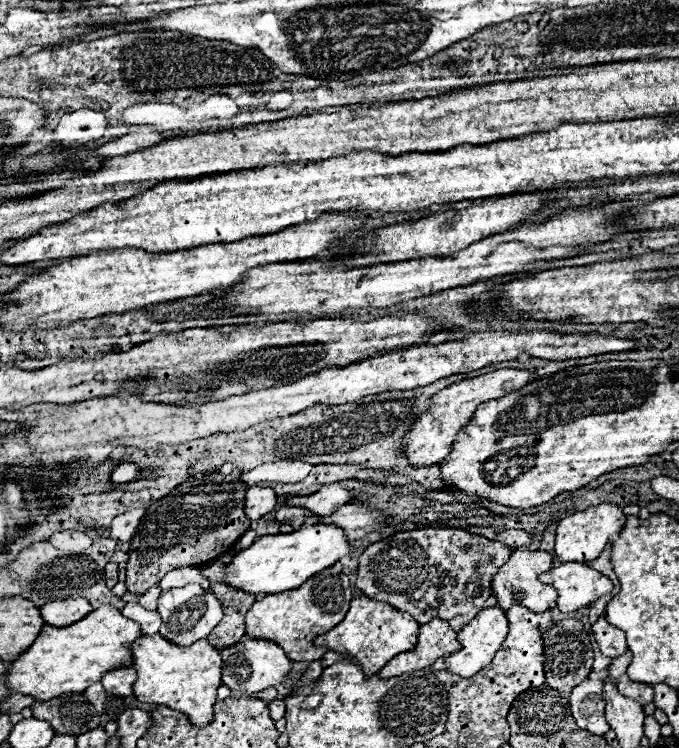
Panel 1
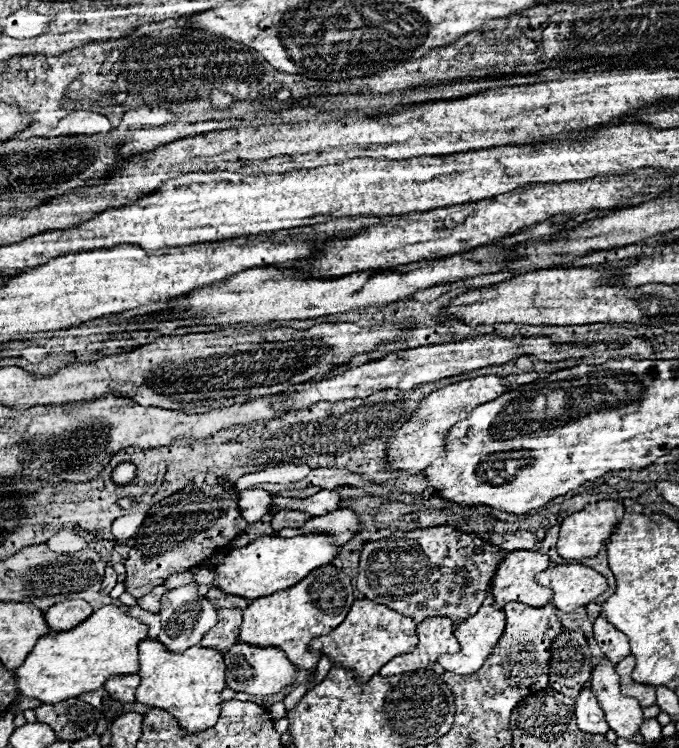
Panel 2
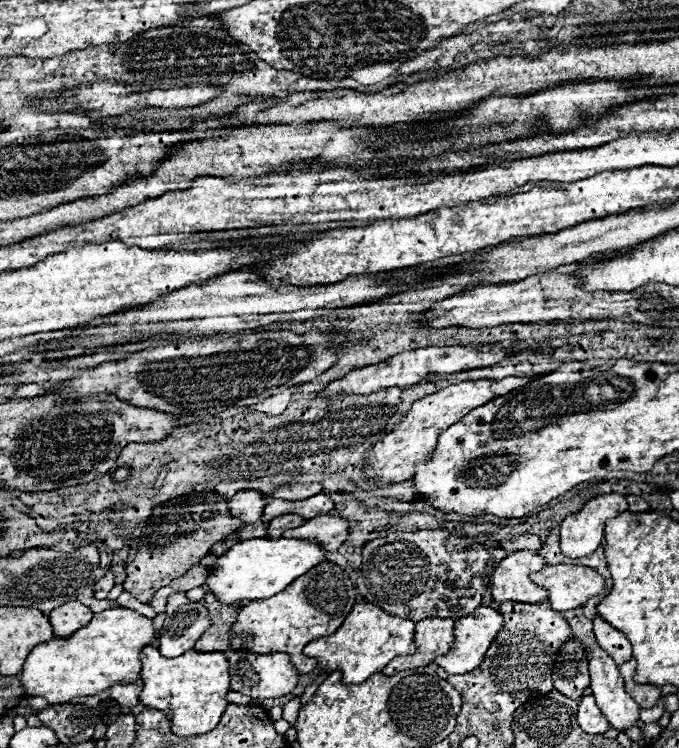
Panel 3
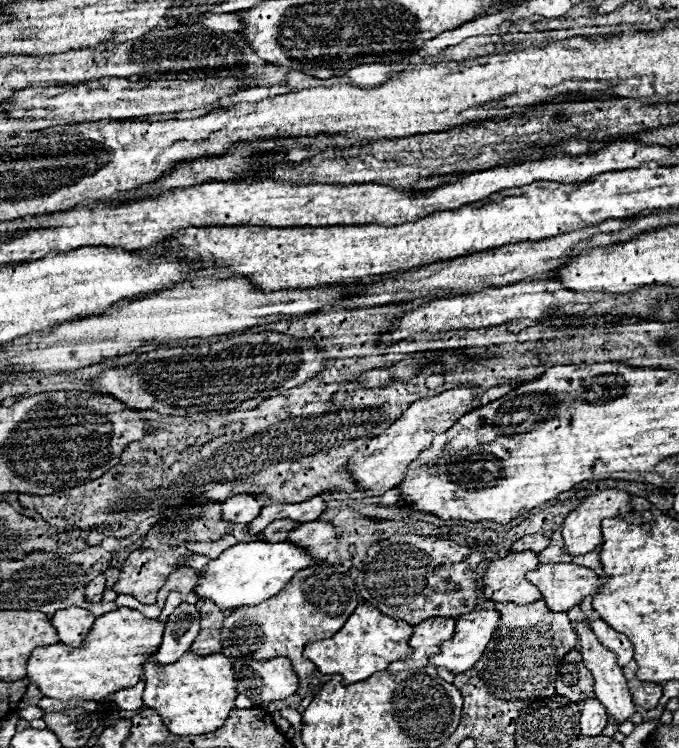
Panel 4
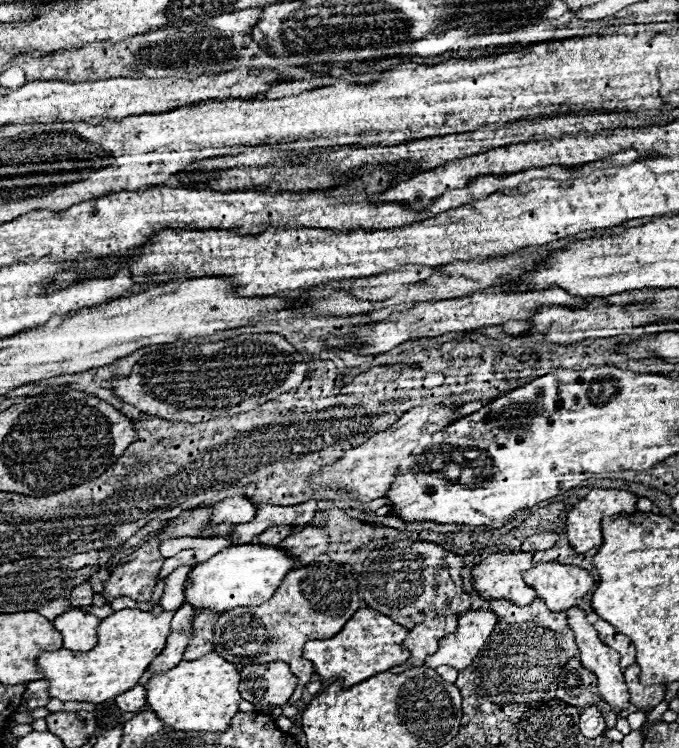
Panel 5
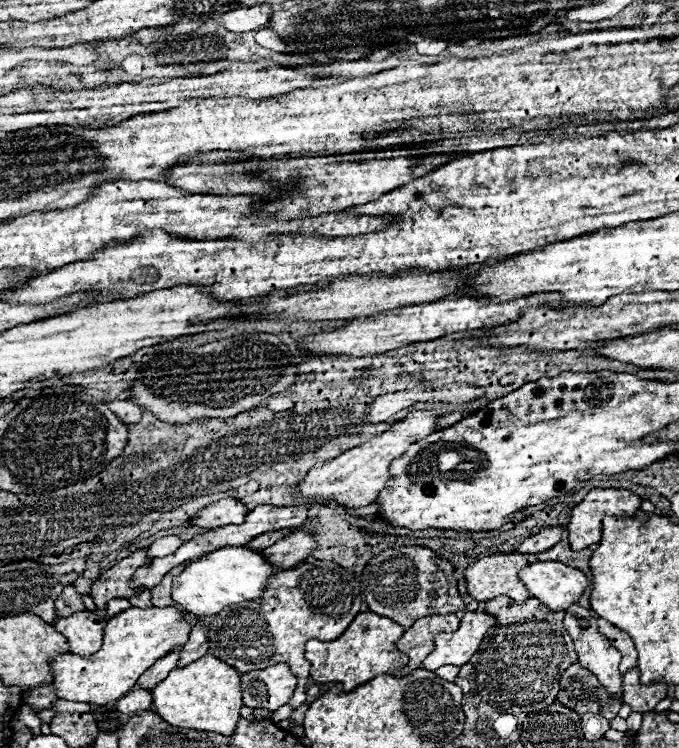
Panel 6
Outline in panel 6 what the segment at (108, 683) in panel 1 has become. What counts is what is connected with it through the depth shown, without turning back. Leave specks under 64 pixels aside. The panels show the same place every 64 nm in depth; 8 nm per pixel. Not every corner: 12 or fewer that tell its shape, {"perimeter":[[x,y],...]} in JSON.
{"perimeter":[[132,690],[118,700],[124,714],[152,708],[148,690]]}

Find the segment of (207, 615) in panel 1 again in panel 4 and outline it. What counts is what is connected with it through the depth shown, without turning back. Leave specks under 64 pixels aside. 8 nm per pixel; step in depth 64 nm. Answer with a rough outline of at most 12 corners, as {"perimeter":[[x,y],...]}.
{"perimeter":[[182,602],[168,616],[154,660],[176,662],[200,632],[198,606]]}

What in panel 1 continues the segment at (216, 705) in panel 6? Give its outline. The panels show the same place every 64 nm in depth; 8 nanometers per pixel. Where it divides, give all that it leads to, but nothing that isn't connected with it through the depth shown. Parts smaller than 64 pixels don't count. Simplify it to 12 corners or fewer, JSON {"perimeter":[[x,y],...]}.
{"perimeter":[[162,636],[132,644],[134,696],[212,722],[220,652]]}

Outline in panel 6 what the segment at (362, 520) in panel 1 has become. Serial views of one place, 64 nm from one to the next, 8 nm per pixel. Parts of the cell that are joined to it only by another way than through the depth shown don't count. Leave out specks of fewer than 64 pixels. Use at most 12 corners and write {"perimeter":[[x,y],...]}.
{"perimeter":[[306,532],[264,548],[280,570],[306,562],[316,546]]}

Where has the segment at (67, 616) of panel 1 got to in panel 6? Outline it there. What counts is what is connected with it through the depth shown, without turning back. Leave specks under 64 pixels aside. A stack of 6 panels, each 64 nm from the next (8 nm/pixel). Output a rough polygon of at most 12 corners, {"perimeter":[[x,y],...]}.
{"perimeter":[[82,610],[56,620],[72,654],[92,656],[100,650],[104,620]]}

